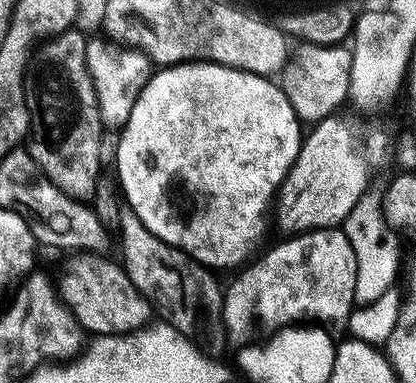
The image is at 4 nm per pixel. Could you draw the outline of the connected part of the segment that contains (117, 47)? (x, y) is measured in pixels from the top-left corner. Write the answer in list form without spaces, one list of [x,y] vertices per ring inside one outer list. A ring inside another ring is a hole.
[[[108,36],[89,37],[86,41],[86,74],[91,78],[99,106],[100,121],[109,131],[119,132],[124,129],[134,104],[146,88],[154,73],[154,63],[143,50],[135,46],[125,46],[123,42],[113,42]]]

